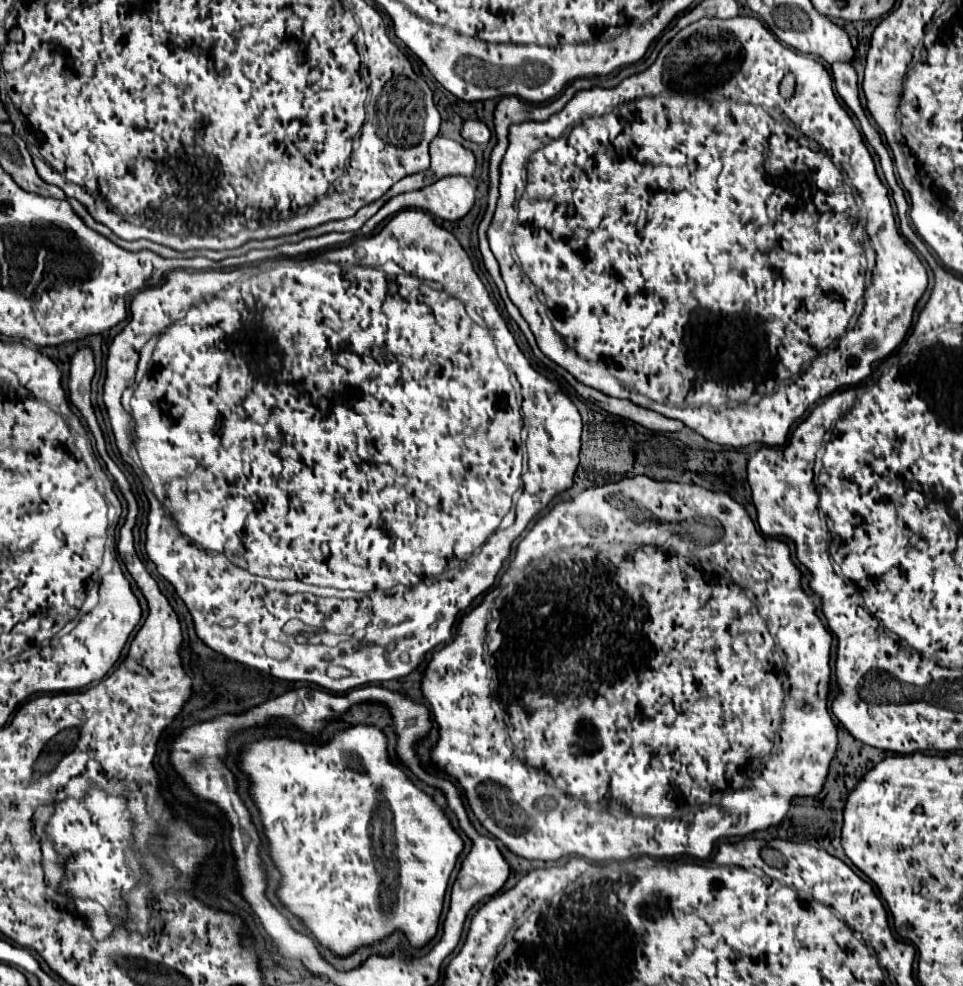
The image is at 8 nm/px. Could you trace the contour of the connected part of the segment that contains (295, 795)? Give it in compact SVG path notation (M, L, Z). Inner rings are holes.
M354 726L348 730L336 732L334 736L322 740L320 744L300 744L300 742L288 740L286 736L262 740L248 746L242 752L240 768L252 780L252 796L262 814L262 824L266 828L266 838L270 842L270 856L276 868L282 872L282 888L277 890L277 898L285 909L302 918L302 922L312 930L312 934L318 938L322 946L330 948L334 954L348 956L358 946L378 942L380 938L384 938L386 934L394 930L402 930L414 948L420 948L430 938L434 938L438 928L438 918L442 912L448 878L464 848L464 842L460 834L450 826L450 820L444 816L444 812L434 804L434 800L426 796L418 786L412 784L406 770L402 766L392 766L386 754L386 738L382 730L378 730L376 726Z

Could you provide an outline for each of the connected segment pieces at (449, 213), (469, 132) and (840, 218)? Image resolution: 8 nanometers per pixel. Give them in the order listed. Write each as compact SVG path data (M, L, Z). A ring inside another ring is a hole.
M444 176L444 178L436 180L434 184L422 188L422 190L404 192L404 194L394 196L392 200L388 200L388 202L366 222L366 226L364 226L360 232L362 232L364 236L368 236L384 218L388 218L388 216L392 216L392 214L396 214L396 212L400 212L400 210L404 210L404 208L426 210L426 212L430 212L430 214L434 214L434 216L438 216L438 218L442 218L442 220L460 220L460 218L464 218L464 216L472 210L474 200L476 200L476 186L474 186L468 178L464 178L464 176Z
M466 120L464 128L462 128L462 136L476 144L488 144L490 130L482 120Z
M736 16L730 20L712 18L712 20L700 20L700 26L702 26L702 30L690 30L690 26L686 26L686 34L678 32L660 50L657 60L646 72L634 74L610 90L594 88L594 90L578 92L564 106L564 110L560 110L546 122L522 122L522 124L514 124L510 128L510 136L508 136L510 146L508 146L508 152L500 166L500 172L502 172L500 198L498 198L494 220L488 228L488 240L490 240L496 260L500 264L500 272L506 282L508 296L518 306L524 320L530 324L530 330L534 332L538 346L542 348L542 352L546 356L550 356L558 366L562 366L570 374L574 374L580 382L584 382L586 386L598 388L610 396L628 398L628 400L632 400L640 406L646 406L658 414L664 414L668 418L682 420L688 428L696 430L706 440L716 442L716 444L726 444L726 446L734 446L734 448L746 446L752 442L762 442L766 446L782 446L788 436L790 426L794 424L794 420L798 420L808 410L810 404L830 396L834 390L838 390L842 386L859 384L872 372L873 366L877 362L892 354L902 344L908 334L908 328L912 324L914 306L928 286L928 276L926 276L926 268L922 266L920 258L916 256L916 252L908 246L908 242L902 238L902 234L896 228L888 190L876 174L874 160L862 140L862 134L854 126L850 114L836 100L834 90L832 90L832 78L830 78L828 70L820 62L812 60L810 56L798 54L798 52L790 50L788 46L784 46L782 42L778 42L762 26L762 22L758 18L752 18L752 16ZM710 26L714 26L716 30L720 28L720 30L730 30L730 32L710 32ZM730 34L734 34L742 42L742 48L746 54L746 58L742 60L742 64L738 68L738 74L732 78L732 100L740 100L740 102L642 98L642 96L652 96L652 94L686 94L690 98L710 98L710 94L718 94L718 90L722 90L722 86L726 86L726 78L722 76L726 72L724 68L730 68L730 64L726 64L726 58L734 58L734 62L738 62L738 58L744 56L740 50L740 44L726 44ZM790 72L794 74L794 80L796 80L796 86L794 86L796 92L794 92L794 98L790 98L790 104L788 104L788 100L784 100L784 104L782 104L778 86L780 86L782 78ZM516 202L518 202L520 224L518 224L518 230L514 232L514 250L520 256L522 270L530 278L522 276L520 266L512 258L512 238L510 236L512 236L514 220L516 220ZM862 206L866 208L866 210L862 210L866 216L866 232L868 232L870 244L876 252L876 268L872 272L872 282L868 288L864 286L866 258L864 258L862 224L860 224L860 208ZM862 294L864 294L862 314L858 318L856 328L848 330L846 328L848 318L854 314L854 304L858 298L862 298Z

